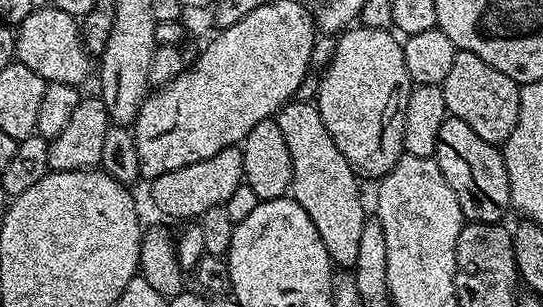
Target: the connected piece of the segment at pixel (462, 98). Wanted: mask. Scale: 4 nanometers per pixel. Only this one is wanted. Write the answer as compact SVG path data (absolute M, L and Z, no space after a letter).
M457 50L454 65L450 73L446 73L443 83L446 109L449 116L458 121L466 121L478 137L487 143L503 145L514 133L514 125L518 125L518 97L521 84L516 83L506 73L494 69L482 57L469 51Z

